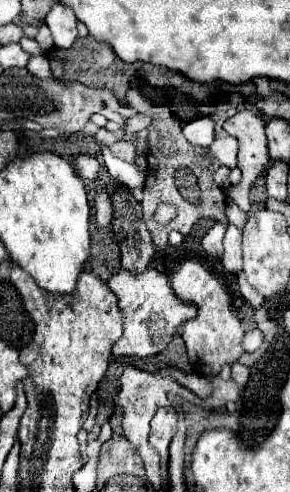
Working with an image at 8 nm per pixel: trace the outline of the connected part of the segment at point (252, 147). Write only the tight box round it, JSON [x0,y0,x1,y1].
[224,111,270,211]

